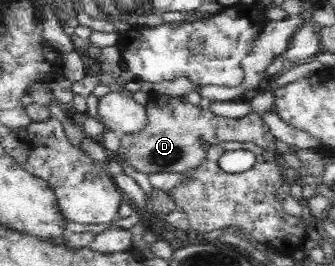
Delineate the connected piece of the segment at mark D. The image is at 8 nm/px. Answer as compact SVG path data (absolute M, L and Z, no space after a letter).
M151 92L146 106L148 122L136 134L120 135L120 144L116 149L117 158L129 164L138 172L154 174L154 172L185 172L199 166L205 154L203 144L218 141L253 142L256 146L267 150L276 150L276 138L258 113L233 119L218 116L210 109L202 109L190 103L186 97L171 97Z

